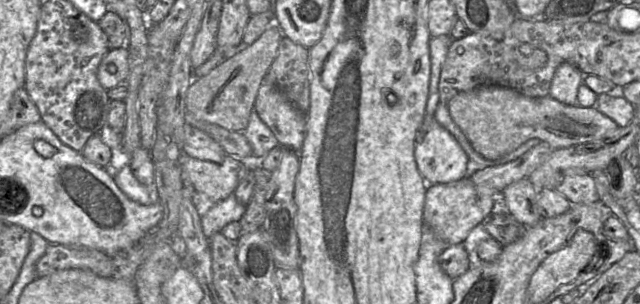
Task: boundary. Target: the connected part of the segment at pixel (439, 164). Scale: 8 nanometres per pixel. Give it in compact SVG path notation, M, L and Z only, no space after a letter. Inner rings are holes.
M425 113L418 131L414 157L418 170L428 183L445 184L468 176L468 155L455 137L436 121L434 115L430 116Z

